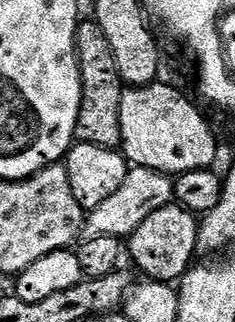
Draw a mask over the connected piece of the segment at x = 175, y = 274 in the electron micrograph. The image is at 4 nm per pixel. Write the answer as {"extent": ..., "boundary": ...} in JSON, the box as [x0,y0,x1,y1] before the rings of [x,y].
{"extent":[127,203,200,283],"boundary":[[[175,203],[167,205],[154,211],[154,215],[150,215],[142,223],[142,227],[138,227],[138,231],[134,231],[132,236],[127,238],[127,256],[130,261],[132,257],[133,263],[144,272],[145,278],[169,283],[179,282],[197,260],[195,257],[198,257],[196,244],[199,230],[200,222],[197,214]]]}

